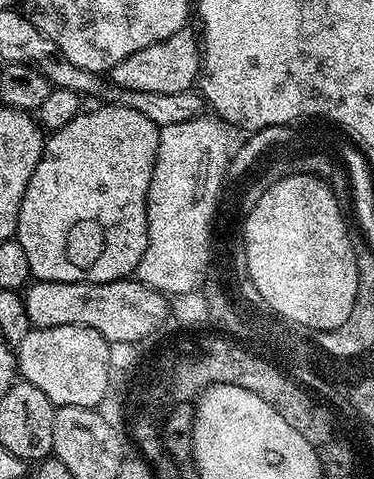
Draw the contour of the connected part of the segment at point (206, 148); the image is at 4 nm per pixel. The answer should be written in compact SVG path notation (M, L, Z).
M206 115L193 116L188 122L176 122L174 126L161 129L158 133L158 153L146 195L148 250L144 250L144 258L140 258L136 278L141 284L147 284L167 297L172 292L186 291L201 277L201 263L206 259L207 220L210 220L219 176L231 158L232 143L226 137L227 125L213 115Z

